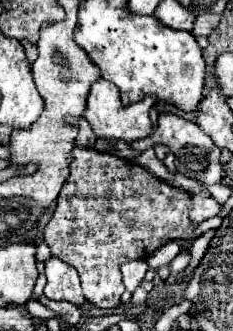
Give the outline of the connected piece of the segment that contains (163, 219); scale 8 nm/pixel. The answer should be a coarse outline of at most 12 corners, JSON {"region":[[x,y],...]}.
{"region":[[75,147],[45,227],[83,295],[121,303],[119,267],[195,233],[189,193]]}

